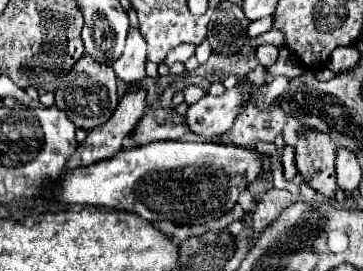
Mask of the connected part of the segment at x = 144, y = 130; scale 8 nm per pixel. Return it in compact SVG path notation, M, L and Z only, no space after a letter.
M151 108L135 126L131 140L135 142L135 146L143 146L157 140L179 140L189 134L193 132L187 128L187 120L183 114L177 114L173 108Z

